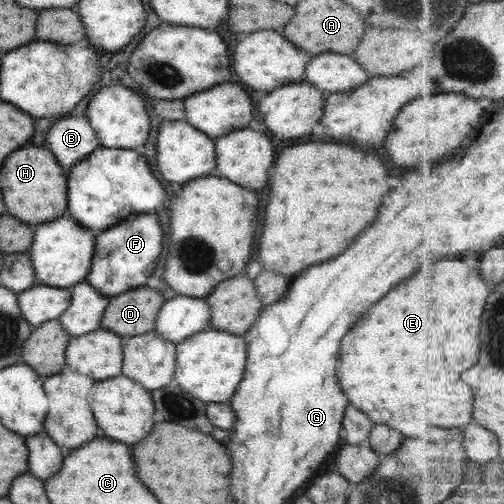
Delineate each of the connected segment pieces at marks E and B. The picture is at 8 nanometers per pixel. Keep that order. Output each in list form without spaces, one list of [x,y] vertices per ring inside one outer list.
[[[443,260],[431,270],[429,266],[423,266],[423,270],[417,270],[409,280],[401,282],[371,306],[369,314],[361,318],[363,322],[359,324],[357,320],[341,340],[335,376],[349,404],[363,412],[367,420],[385,424],[399,434],[413,438],[417,437],[417,428],[423,426],[459,428],[471,424],[475,394],[469,384],[461,382],[461,374],[479,360],[481,326],[489,294],[491,290],[479,270],[461,260]]]
[[[63,116],[57,118],[48,130],[45,140],[57,164],[63,168],[63,174],[99,146],[86,118]]]

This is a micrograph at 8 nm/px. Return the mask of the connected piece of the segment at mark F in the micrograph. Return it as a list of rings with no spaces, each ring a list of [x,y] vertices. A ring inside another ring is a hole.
[[[136,214],[126,216],[121,222],[95,233],[95,250],[85,277],[89,287],[95,288],[105,298],[119,295],[129,288],[146,286],[145,278],[151,274],[158,262],[163,242],[163,232],[153,214]]]

